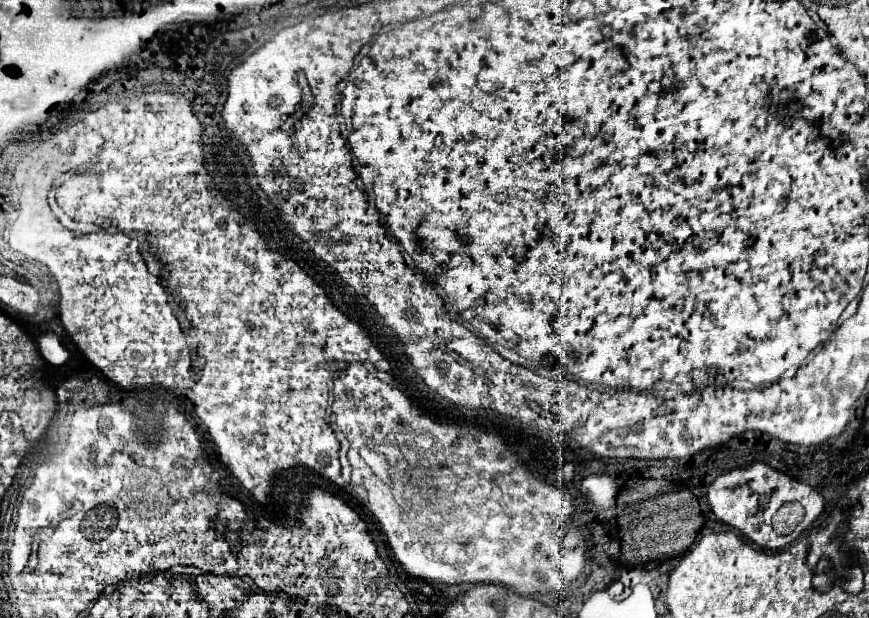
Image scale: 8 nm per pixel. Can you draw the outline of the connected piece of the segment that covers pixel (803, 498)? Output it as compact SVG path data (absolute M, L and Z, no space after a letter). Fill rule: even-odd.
M752 461L746 467L736 467L718 475L708 487L706 499L722 523L742 531L758 547L771 550L788 547L824 507L816 489L768 467L762 461Z

